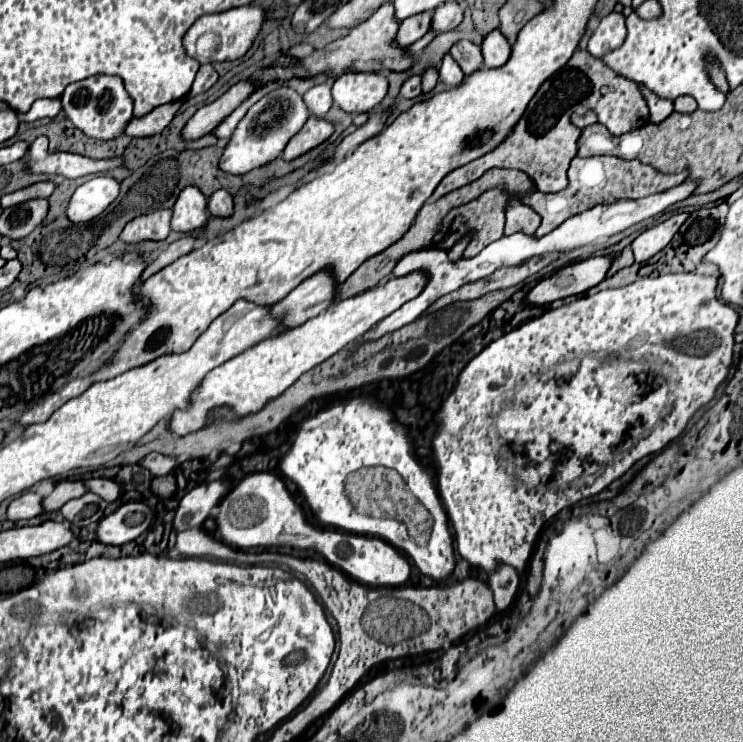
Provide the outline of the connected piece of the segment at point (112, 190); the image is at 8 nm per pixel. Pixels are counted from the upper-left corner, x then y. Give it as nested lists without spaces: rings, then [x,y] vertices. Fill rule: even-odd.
[[[94,177],[80,185],[68,205],[68,219],[72,223],[88,223],[102,215],[108,205],[118,197],[120,183],[112,177]]]

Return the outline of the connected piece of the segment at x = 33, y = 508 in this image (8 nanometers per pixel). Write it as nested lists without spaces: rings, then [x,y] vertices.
[[[32,491],[16,497],[8,507],[8,519],[12,519],[12,521],[32,519],[40,513],[42,513],[42,495],[32,493]]]

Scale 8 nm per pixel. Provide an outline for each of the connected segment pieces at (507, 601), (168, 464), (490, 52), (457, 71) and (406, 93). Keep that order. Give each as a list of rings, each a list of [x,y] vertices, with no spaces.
[[[502,565],[502,567],[498,567],[496,573],[490,575],[490,583],[488,585],[490,585],[492,593],[494,593],[496,609],[498,611],[506,611],[514,603],[514,597],[516,597],[518,585],[520,585],[520,577],[512,567]]]
[[[150,453],[150,455],[144,457],[144,461],[140,465],[146,467],[152,475],[168,475],[168,473],[172,473],[178,467],[178,461],[172,455]]]
[[[498,29],[490,31],[484,37],[480,49],[482,49],[482,55],[484,55],[484,67],[488,67],[488,69],[502,67],[510,59],[510,53],[512,53],[508,39]]]
[[[446,55],[444,57],[444,61],[442,61],[442,67],[440,67],[440,79],[446,83],[446,85],[450,85],[450,87],[456,87],[456,85],[460,85],[462,81],[464,81],[464,73],[462,73],[462,69],[454,63],[454,59],[450,57],[450,55]]]
[[[418,75],[410,77],[410,79],[402,85],[402,91],[400,91],[400,95],[402,95],[404,99],[414,99],[414,97],[418,97],[420,93],[422,93],[422,87],[420,87],[420,77],[418,77]]]

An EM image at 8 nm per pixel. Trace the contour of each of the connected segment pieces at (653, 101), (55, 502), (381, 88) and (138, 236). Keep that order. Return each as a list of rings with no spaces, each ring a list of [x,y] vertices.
[[[640,85],[640,89],[642,89],[642,93],[648,101],[648,107],[650,107],[650,123],[662,123],[674,111],[674,103],[652,95],[652,91],[648,91],[644,85]]]
[[[60,481],[54,491],[44,499],[44,511],[58,511],[66,501],[88,493],[84,481]]]
[[[346,73],[334,81],[334,103],[346,113],[370,113],[388,93],[382,73]]]
[[[158,209],[154,213],[140,215],[124,227],[120,239],[128,245],[136,245],[142,241],[162,241],[170,233],[170,217],[170,209]]]

